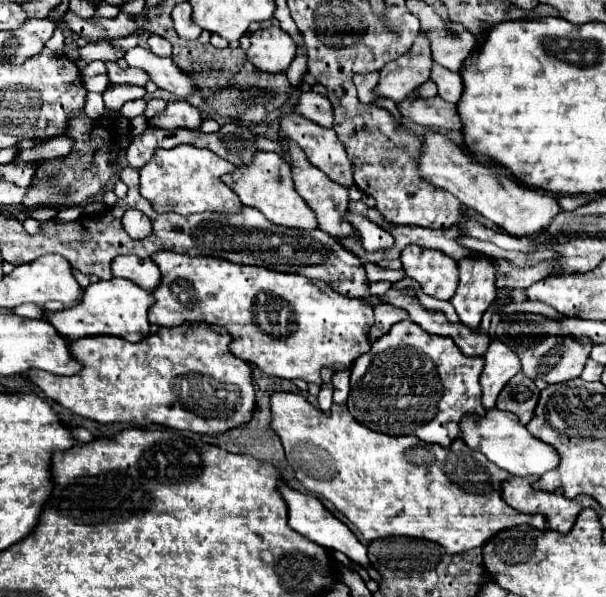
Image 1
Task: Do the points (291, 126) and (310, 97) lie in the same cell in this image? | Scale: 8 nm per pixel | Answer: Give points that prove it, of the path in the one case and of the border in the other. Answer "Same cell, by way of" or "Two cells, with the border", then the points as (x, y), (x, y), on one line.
Two cells, with the border (292, 113), (295, 113), (297, 116), (304, 117), (305, 120), (312, 121), (313, 124), (321, 125), (321, 128), (333, 128)

